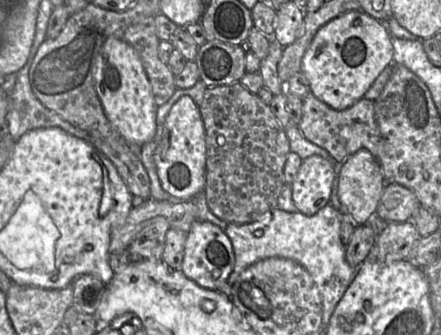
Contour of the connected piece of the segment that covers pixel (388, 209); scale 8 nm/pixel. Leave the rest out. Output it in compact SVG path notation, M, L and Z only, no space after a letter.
M386 183L379 200L376 216L383 222L409 221L421 206L416 195L397 183Z

